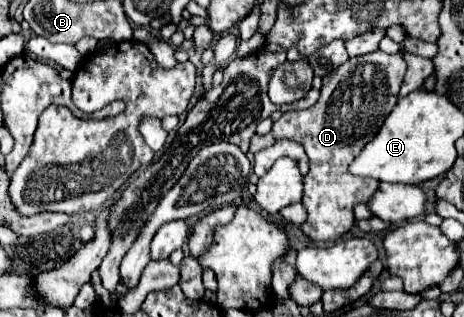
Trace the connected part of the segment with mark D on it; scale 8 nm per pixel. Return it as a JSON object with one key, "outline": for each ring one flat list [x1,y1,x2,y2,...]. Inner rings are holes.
{"outline":[[373,51,369,55,351,57,323,79,321,97,313,107,283,113,281,119,273,123,269,135,255,135,251,139,251,153,273,145,277,139,291,139,303,145,311,167,303,179,305,189,301,201,309,217,301,227,309,239,323,243,341,239,353,227,353,205,367,203,373,189,379,187,375,179,351,175,349,163,361,153,365,143,379,131,385,117,393,111,405,71,407,63,401,51,393,55]]}

